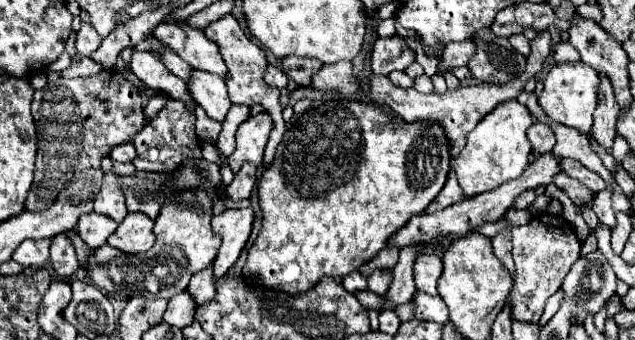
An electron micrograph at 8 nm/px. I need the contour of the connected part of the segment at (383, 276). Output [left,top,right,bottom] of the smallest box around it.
[369,270,393,294]

